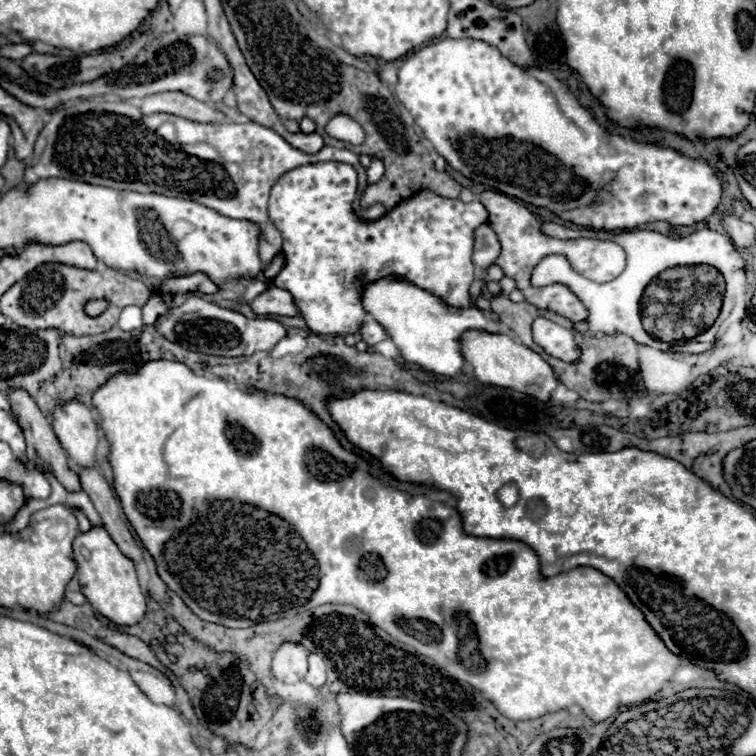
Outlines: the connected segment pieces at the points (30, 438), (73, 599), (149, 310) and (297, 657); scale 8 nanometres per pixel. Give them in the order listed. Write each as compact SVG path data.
M12 389L12 393L6 395L10 405L12 405L12 411L18 419L18 425L20 429L24 431L24 437L26 437L26 453L28 453L28 459L32 463L36 463L38 467L44 467L46 471L50 471L68 491L78 491L80 489L80 481L78 481L78 475L76 471L70 467L70 461L68 461L68 455L66 451L60 447L52 427L50 427L50 421L48 417L40 411L40 407L36 405L36 401L32 401L30 393L26 389Z
M74 577L74 579L68 583L68 587L66 587L66 599L68 599L70 603L74 603L74 605L82 605L82 603L86 603L86 597L82 595L82 591L80 591L80 583L78 583L76 577Z
M152 293L152 297L146 301L146 305L142 307L142 315L144 315L144 323L152 325L160 315L164 315L168 309L174 307L174 299L162 293Z
M282 643L278 647L278 651L274 653L272 659L272 673L276 675L278 681L282 683L296 683L300 681L306 671L308 671L308 663L306 663L308 651L304 649L304 645L296 645L296 643Z

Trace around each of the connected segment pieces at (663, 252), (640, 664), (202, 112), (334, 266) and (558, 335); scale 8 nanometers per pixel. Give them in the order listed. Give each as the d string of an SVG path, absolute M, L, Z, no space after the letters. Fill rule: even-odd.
M544 223L542 231L546 235L550 235L550 237L558 237L558 239L594 237L594 239L616 241L618 245L624 247L626 257L628 257L626 269L622 271L622 275L618 275L610 283L594 283L590 279L580 277L580 273L574 271L574 267L568 263L568 259L560 257L560 255L544 257L536 265L536 269L532 273L532 285L544 285L544 283L564 283L564 285L568 285L572 289L572 293L576 293L580 297L580 301L586 305L586 309L588 309L586 325L596 335L600 335L600 333L624 333L624 335L630 335L636 343L650 345L650 347L656 347L660 351L702 353L702 351L706 351L706 349L710 349L714 345L716 331L718 331L720 323L746 297L748 283L746 283L746 277L744 277L746 261L742 257L742 251L732 243L732 239L728 235L722 235L722 233L712 231L712 229L700 229L700 231L694 231L694 233L686 235L686 237L668 237L668 235L662 235L662 233L656 233L656 231L650 231L650 229L626 229L626 231L602 231L600 229L600 231L596 231L596 229L588 229L588 227L580 229L580 227L570 227L570 225ZM698 263L716 267L724 275L724 281L726 281L724 303L722 303L722 311L720 311L716 323L708 331L704 331L704 333L700 333L700 335L696 335L694 339L688 339L688 341L666 343L666 341L658 341L658 339L650 337L644 331L642 321L640 321L640 297L642 297L646 285L654 277L658 277L664 269L670 269L674 265L698 265Z
M160 359L160 361L144 363L136 373L112 375L104 385L100 385L100 389L96 389L96 393L92 395L92 405L100 415L100 429L104 431L104 437L110 445L108 459L114 471L114 489L116 489L116 495L120 497L122 509L130 525L134 525L136 529L144 527L136 531L136 535L152 555L158 575L176 595L182 597L188 609L194 615L198 615L202 621L220 623L224 627L248 627L248 625L260 623L268 615L288 611L292 607L300 607L306 603L308 605L326 605L326 603L352 605L364 611L374 625L390 633L394 639L406 645L412 645L420 655L426 655L428 665L438 667L438 671L444 671L456 681L462 679L472 687L480 689L480 693L484 693L484 697L488 697L488 701L492 701L496 709L500 709L500 713L508 719L536 719L550 711L560 711L572 705L580 705L582 711L594 723L602 723L608 717L612 717L622 705L632 707L632 705L652 701L654 695L660 693L662 687L672 679L678 667L680 657L676 657L664 645L664 641L660 641L660 637L652 633L652 627L648 625L648 621L644 621L644 613L640 613L640 609L632 605L632 601L628 601L628 595L608 575L592 567L576 567L554 577L544 577L540 571L540 559L530 545L516 539L490 539L490 537L468 535L462 527L460 515L434 517L434 511L432 511L434 503L428 497L424 495L410 497L408 493L398 491L388 483L384 483L382 479L374 477L370 473L370 461L364 455L342 447L334 431L320 417L316 417L316 413L312 413L308 405L300 405L300 401L296 401L294 397L284 397L278 393L272 395L272 393L264 393L262 389L244 391L224 379L210 379L204 375L196 375L188 365L180 361ZM288 559L300 561L300 573L286 573L286 567L282 563L286 563Z
M180 91L174 93L156 93L156 95L148 95L142 101L142 113L144 115L152 115L152 113L170 113L170 115L178 115L196 123L214 123L214 121L224 121L226 115L214 107L210 107L208 103L196 101L194 97L188 97Z
M322 161L322 163L312 163L312 165L302 165L302 167L296 167L288 173L280 177L280 181L272 187L272 195L270 195L270 207L268 207L268 213L270 213L270 219L272 223L280 229L280 233L284 233L284 253L286 253L286 259L288 263L284 265L284 269L274 277L274 285L280 287L280 289L286 289L288 293L292 293L292 299L298 307L298 313L300 317L306 321L308 329L312 333L318 333L318 335L346 335L346 333L356 333L360 323L366 319L366 313L360 305L360 285L362 281L372 281L372 279L378 279L382 275L388 275L388 273L394 273L394 275L400 275L404 277L406 281L442 297L448 305L452 307L470 307L472 301L470 301L470 283L474 281L474 275L476 275L476 269L472 265L472 247L474 247L474 231L476 227L480 227L482 223L488 221L488 211L486 207L480 203L480 201L472 201L472 203L464 203L460 199L448 199L448 197L440 197L436 193L432 193L430 189L420 189L416 191L412 197L404 199L400 203L400 217L398 217L398 211L388 211L384 213L384 217L376 219L376 221L362 221L354 209L352 209L352 203L354 203L354 197L357 196L358 187L358 175L354 171L352 165L344 165L344 163L338 163L338 161Z
M538 317L534 321L532 331L534 331L534 341L552 357L558 357L568 363L578 359L578 347L574 343L572 331L568 331L544 317Z

